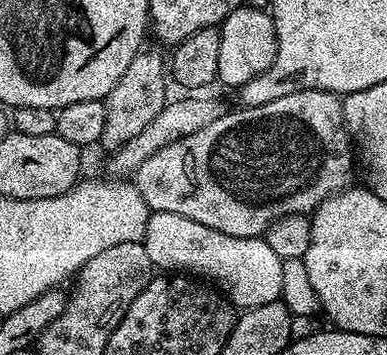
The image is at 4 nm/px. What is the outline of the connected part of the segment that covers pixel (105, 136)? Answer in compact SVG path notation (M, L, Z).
M141 49L137 53L134 61L130 61L126 73L118 77L118 85L114 85L114 89L110 89L103 100L106 105L106 125L102 128L99 146L105 147L105 152L117 151L122 145L126 145L126 141L138 137L138 133L142 133L142 129L146 129L146 125L150 125L150 121L154 121L154 117L162 113L164 104L169 102L170 79L166 74L165 56L163 59L158 52L148 50Z

